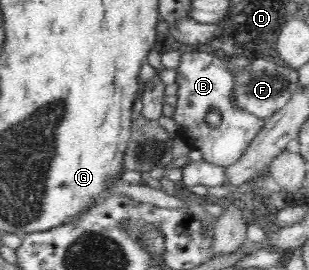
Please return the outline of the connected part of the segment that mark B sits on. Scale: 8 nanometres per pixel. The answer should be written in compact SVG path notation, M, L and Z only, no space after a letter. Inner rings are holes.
M183 50L176 71L178 100L173 117L180 127L178 136L192 149L199 149L203 161L223 167L237 163L257 133L261 133L265 120L239 109L234 103L234 77L227 60L203 50ZM211 107L218 108L221 113L222 120L218 126L211 126L205 121L205 113Z

